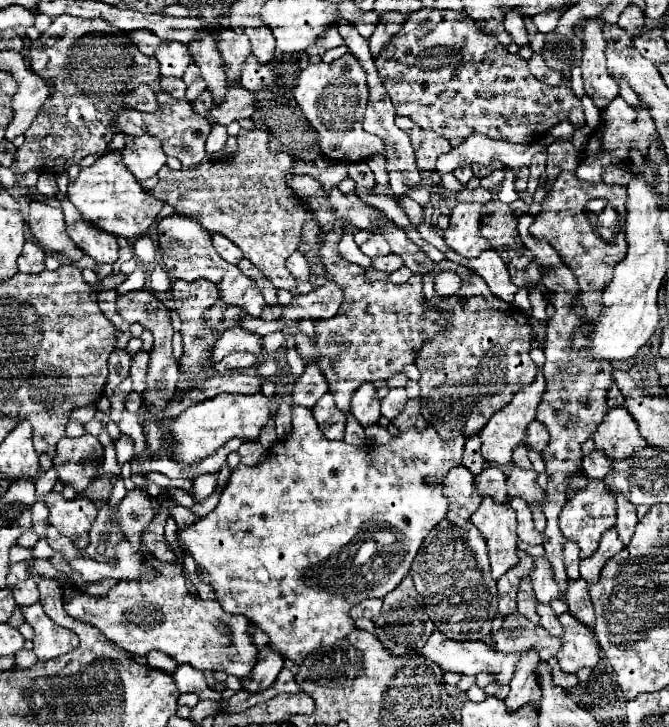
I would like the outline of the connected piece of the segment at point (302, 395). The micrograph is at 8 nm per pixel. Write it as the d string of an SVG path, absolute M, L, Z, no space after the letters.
M310 364L306 366L304 374L298 378L298 382L292 388L292 402L294 406L304 406L304 408L314 408L314 404L322 398L322 394L328 392L328 384L324 382L320 368Z

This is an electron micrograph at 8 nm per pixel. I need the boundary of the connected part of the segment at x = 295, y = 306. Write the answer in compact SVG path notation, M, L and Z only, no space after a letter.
M326 282L322 288L316 288L310 294L294 296L294 300L288 306L282 306L282 314L278 320L288 322L288 320L302 320L302 318L310 318L310 320L330 318L338 312L342 298L344 294L338 288L338 284Z

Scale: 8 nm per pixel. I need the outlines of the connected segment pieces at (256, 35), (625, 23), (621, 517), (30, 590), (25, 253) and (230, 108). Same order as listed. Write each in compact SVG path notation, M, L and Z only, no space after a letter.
M262 26L262 28L246 28L242 30L248 34L250 44L252 44L252 54L256 56L256 60L260 64L266 64L274 58L274 48L276 48L276 40L270 32L270 28Z
M626 6L618 18L618 26L622 26L630 36L638 36L644 28L644 14L638 6Z
M618 494L616 502L618 502L618 522L616 522L616 530L618 530L620 542L626 546L630 542L630 538L634 534L634 526L638 522L638 518L636 518L636 506L630 500L626 500L622 494Z
M28 578L24 582L18 582L18 586L14 588L14 600L18 606L30 606L34 602L38 602L38 588L36 588L36 580Z
M28 240L17 260L18 271L38 274L44 270L44 258L46 258L44 248L40 248L40 244L36 244L34 240Z
M230 86L226 92L226 98L218 106L210 108L210 114L206 116L210 124L222 124L228 126L234 120L250 118L254 112L254 92L242 88L242 86Z

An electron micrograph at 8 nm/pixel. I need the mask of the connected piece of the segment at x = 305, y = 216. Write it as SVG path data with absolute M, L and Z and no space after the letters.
M240 130L238 150L228 160L206 160L196 168L170 170L162 166L158 172L158 184L150 188L150 194L170 204L176 214L198 220L208 232L216 232L232 240L274 288L294 290L296 280L286 270L286 258L298 248L302 226L312 220L312 214L298 206L298 198L286 186L286 172L294 166L298 174L310 174L326 190L338 186L346 176L346 164L334 164L326 170L316 168L312 162L294 160L286 152L270 150L270 134L262 130Z

